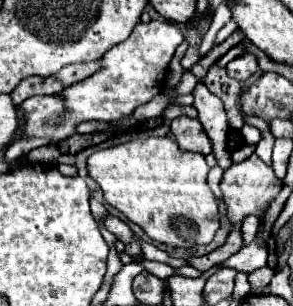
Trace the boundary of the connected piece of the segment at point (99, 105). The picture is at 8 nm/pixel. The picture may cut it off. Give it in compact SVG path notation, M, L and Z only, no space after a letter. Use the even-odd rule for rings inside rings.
M138 23L138 27L134 27L134 31L124 43L114 45L102 57L102 69L98 73L64 89L64 99L58 95L38 95L28 97L22 105L16 107L18 119L26 119L26 137L46 137L52 143L58 143L74 135L74 127L82 121L116 121L128 117L138 105L148 103L164 89L168 65L182 41L182 31L174 23Z

